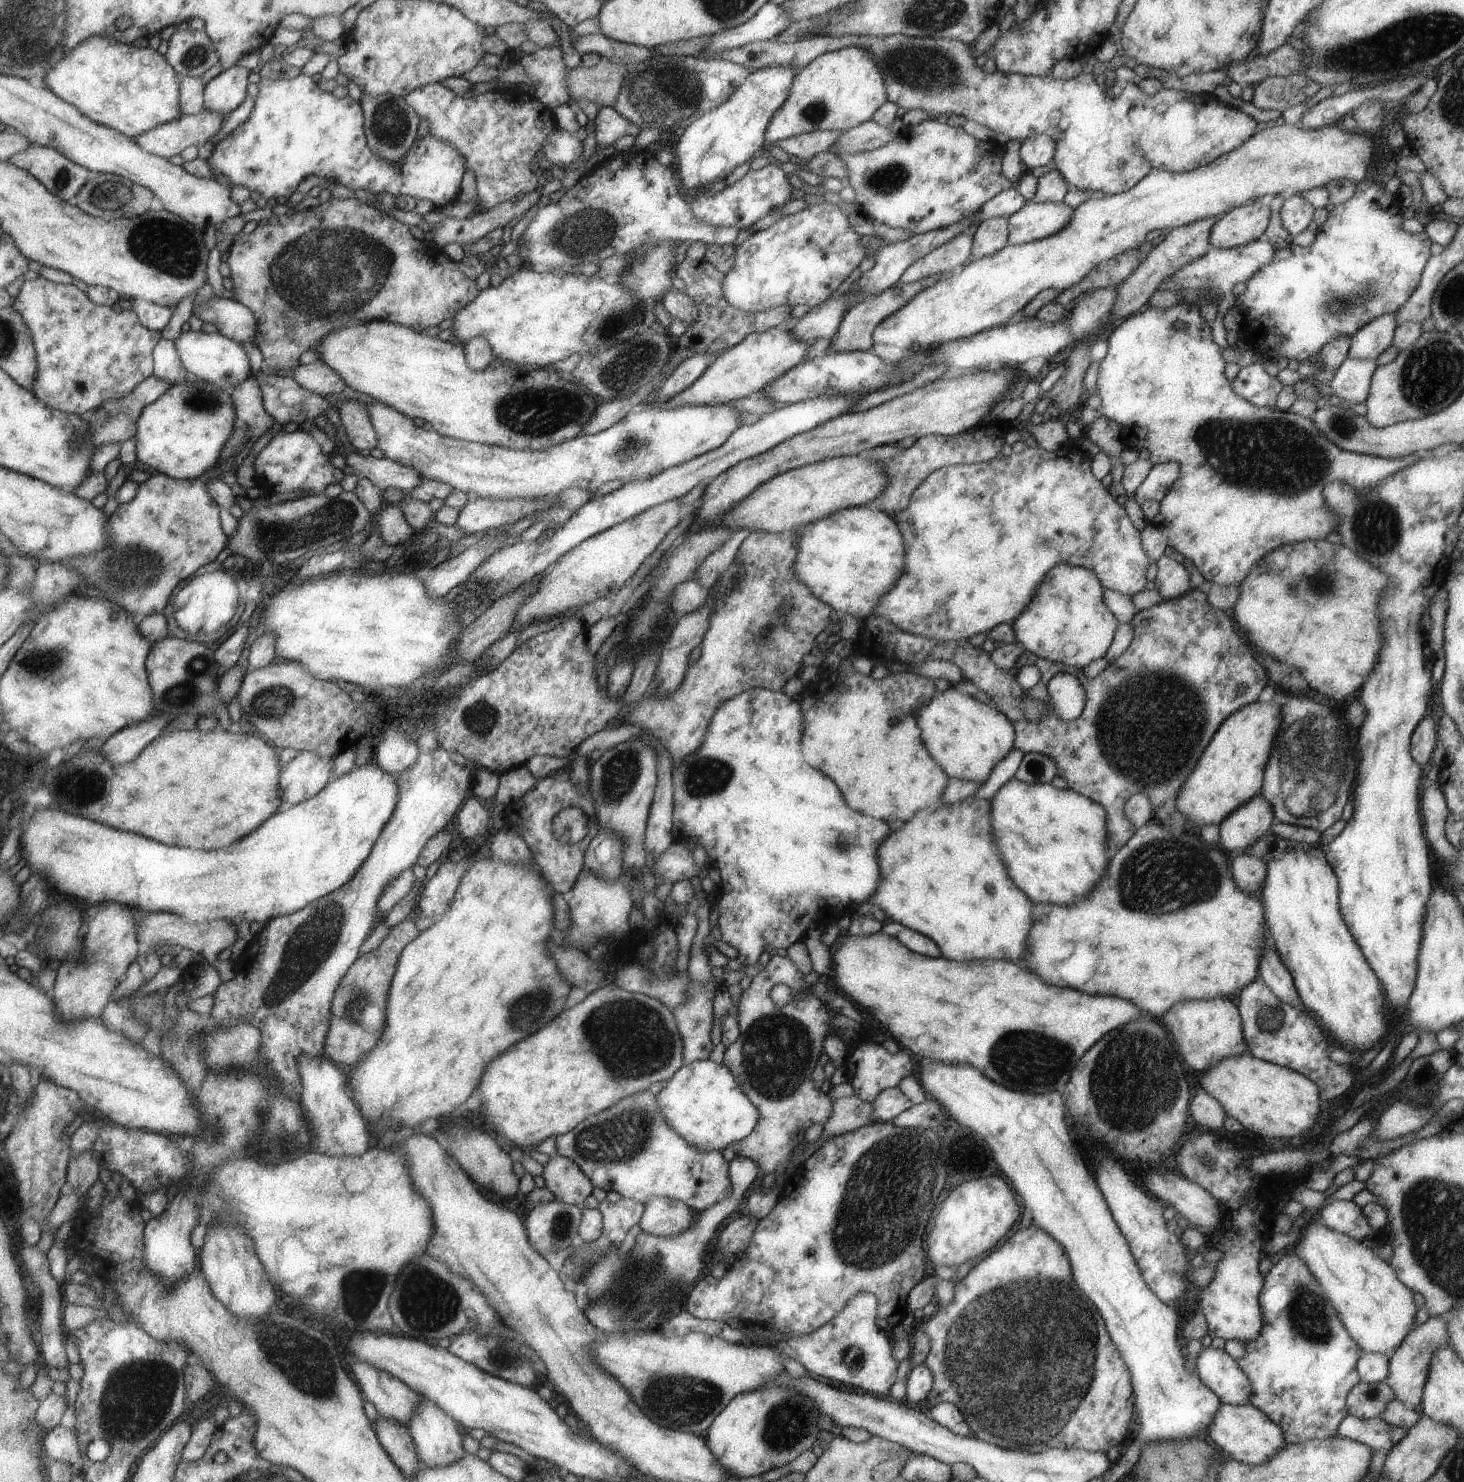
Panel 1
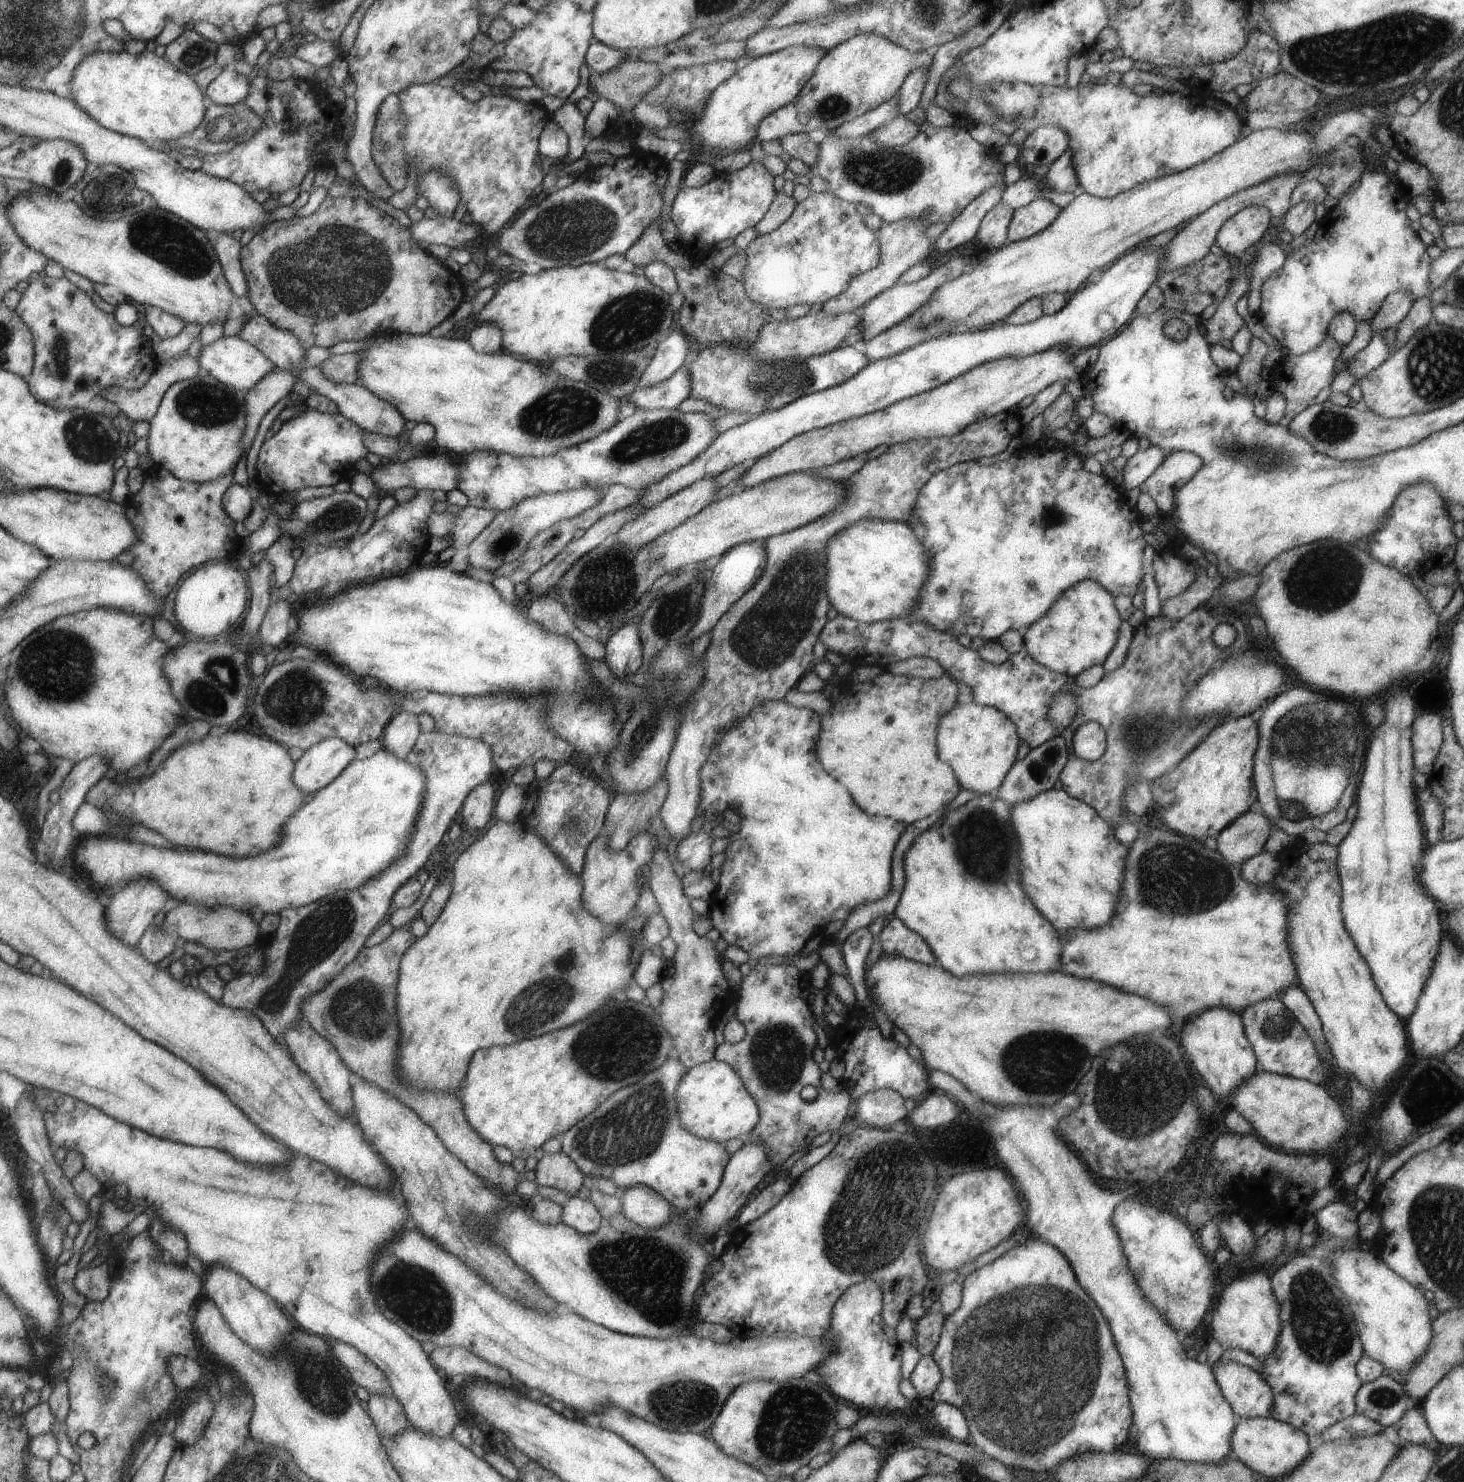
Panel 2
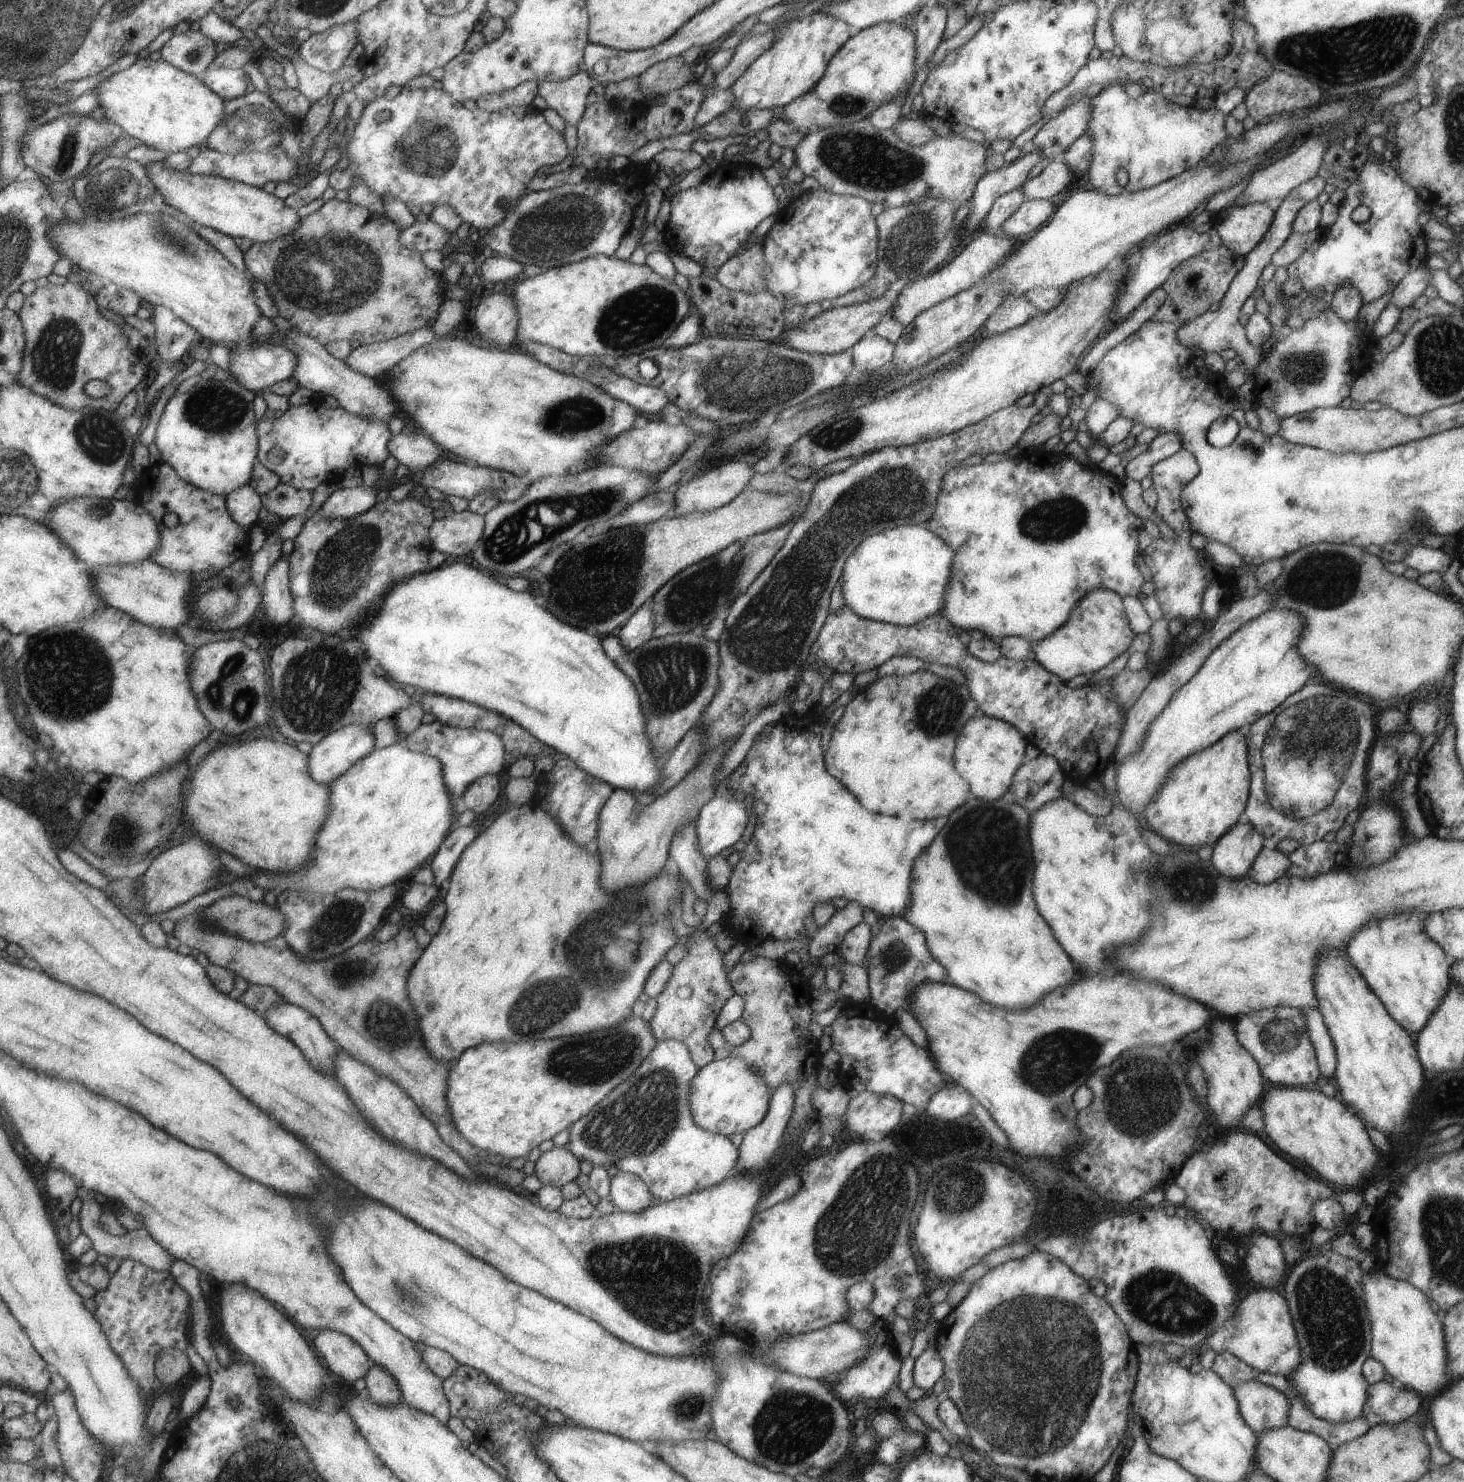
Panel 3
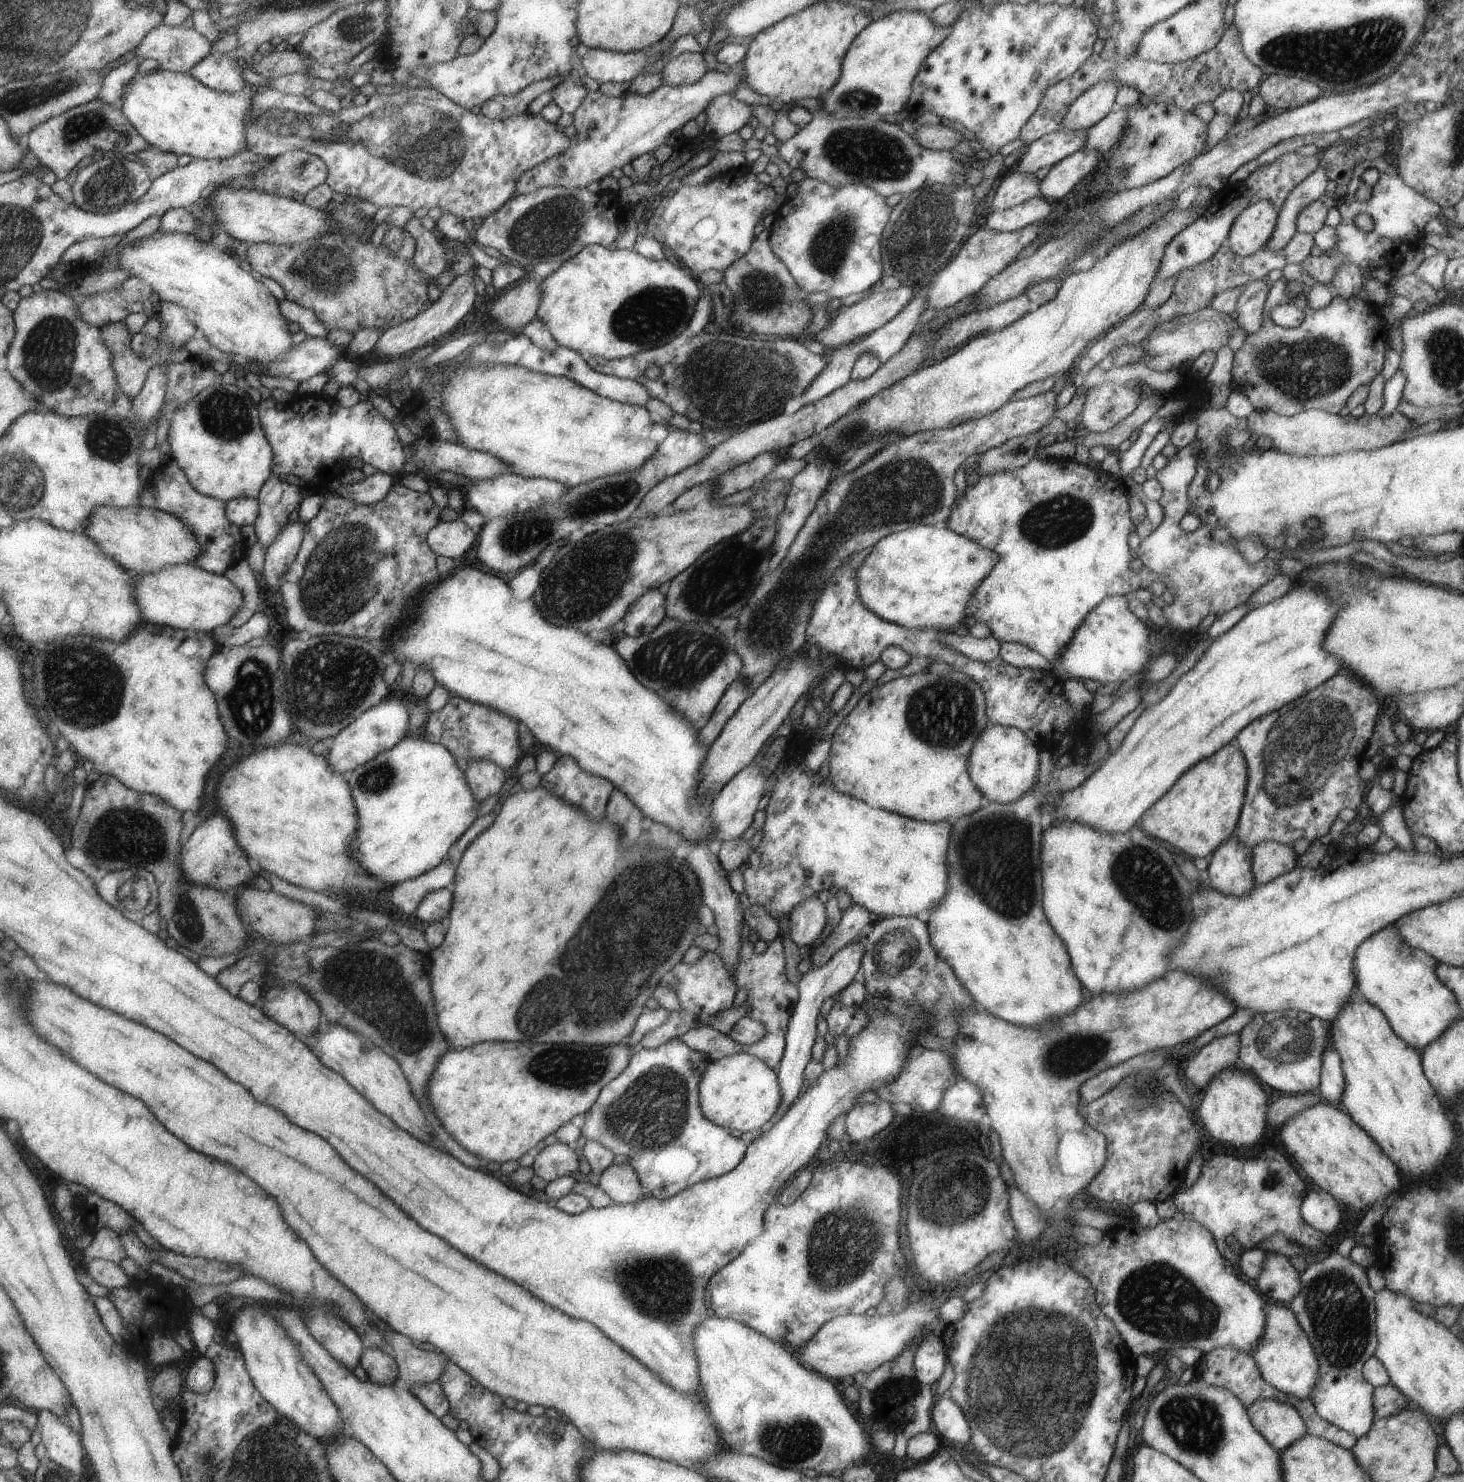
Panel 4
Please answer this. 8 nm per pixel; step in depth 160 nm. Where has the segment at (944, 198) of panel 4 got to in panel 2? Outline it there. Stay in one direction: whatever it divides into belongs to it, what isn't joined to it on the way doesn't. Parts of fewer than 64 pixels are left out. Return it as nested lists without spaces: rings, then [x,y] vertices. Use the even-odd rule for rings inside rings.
[[[919,218],[899,219],[889,224],[883,223],[875,232],[880,256],[877,266],[854,276],[843,292],[822,303],[821,311],[833,316],[859,309],[869,299],[877,296],[877,294],[895,283],[904,270],[912,267],[916,262],[925,261],[927,254],[932,252],[930,250],[930,242],[932,240],[923,236],[923,230],[928,225],[928,223],[923,223]]]

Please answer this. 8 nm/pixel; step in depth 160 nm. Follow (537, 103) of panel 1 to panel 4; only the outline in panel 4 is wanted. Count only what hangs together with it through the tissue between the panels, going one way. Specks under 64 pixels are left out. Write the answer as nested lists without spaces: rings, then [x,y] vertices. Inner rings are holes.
[[[269,87],[254,88],[254,95],[250,98],[251,106],[257,106],[265,110],[265,115],[259,122],[246,124],[244,126],[245,149],[261,155],[262,157],[275,158],[280,154],[295,149],[301,149],[309,154],[318,156],[327,165],[327,178],[324,180],[332,192],[339,192],[349,196],[355,196],[361,201],[371,202],[373,206],[381,207],[403,207],[415,212],[417,208],[433,208],[438,206],[442,212],[458,216],[460,219],[471,218],[476,223],[483,220],[488,214],[495,212],[506,200],[515,194],[516,182],[519,177],[536,164],[551,158],[552,156],[567,150],[570,145],[568,136],[563,133],[563,128],[558,128],[556,123],[546,121],[539,113],[529,114],[527,112],[507,117],[503,120],[491,120],[483,116],[480,112],[473,112],[460,107],[453,101],[450,101],[445,95],[437,92],[437,89],[423,87],[408,88],[404,92],[397,92],[394,95],[382,95],[381,92],[373,92],[368,96],[368,101],[361,106],[351,105],[350,108],[340,109],[339,112],[323,110],[315,106],[307,97],[303,95],[286,95],[278,93]],[[269,110],[280,110],[283,114],[278,121],[270,120]]]

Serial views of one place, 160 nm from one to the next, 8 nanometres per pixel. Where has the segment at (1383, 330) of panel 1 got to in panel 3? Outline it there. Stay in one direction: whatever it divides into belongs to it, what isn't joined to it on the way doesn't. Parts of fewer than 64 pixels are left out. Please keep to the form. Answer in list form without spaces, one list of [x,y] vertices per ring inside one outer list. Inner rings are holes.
[[[1426,264],[1423,269],[1407,273],[1390,292],[1389,303],[1396,306],[1400,311],[1407,306],[1412,306],[1413,301],[1423,295],[1428,285],[1429,269]]]

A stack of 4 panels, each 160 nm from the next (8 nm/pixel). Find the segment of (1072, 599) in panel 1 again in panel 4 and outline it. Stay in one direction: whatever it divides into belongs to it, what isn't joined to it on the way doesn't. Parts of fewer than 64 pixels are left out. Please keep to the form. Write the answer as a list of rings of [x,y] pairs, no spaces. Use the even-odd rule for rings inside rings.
[[[1107,595],[1089,609],[1073,636],[1070,636],[1062,654],[1050,662],[1050,670],[1059,678],[1083,678],[1103,685],[1108,682],[1121,684],[1125,680],[1136,681],[1136,675],[1149,659],[1147,638],[1150,630],[1127,608],[1128,601],[1123,595]]]

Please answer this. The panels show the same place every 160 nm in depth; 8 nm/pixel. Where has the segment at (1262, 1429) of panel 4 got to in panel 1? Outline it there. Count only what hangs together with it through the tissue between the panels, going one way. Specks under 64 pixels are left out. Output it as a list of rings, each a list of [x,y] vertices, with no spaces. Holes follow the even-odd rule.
[[[1210,1345],[1195,1356],[1195,1372],[1199,1380],[1217,1395],[1221,1403],[1247,1403],[1249,1381],[1224,1349]]]

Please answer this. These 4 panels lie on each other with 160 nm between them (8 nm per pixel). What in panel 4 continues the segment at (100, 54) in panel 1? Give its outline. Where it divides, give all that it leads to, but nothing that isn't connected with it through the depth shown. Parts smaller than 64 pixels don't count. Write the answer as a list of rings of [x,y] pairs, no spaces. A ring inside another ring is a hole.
[[[161,68],[136,74],[127,86],[124,86],[120,107],[135,125],[141,136],[153,147],[165,152],[178,154],[183,160],[189,159],[222,159],[235,156],[245,149],[243,121],[248,118],[251,109],[250,99],[237,93],[226,93],[203,84],[195,75]]]

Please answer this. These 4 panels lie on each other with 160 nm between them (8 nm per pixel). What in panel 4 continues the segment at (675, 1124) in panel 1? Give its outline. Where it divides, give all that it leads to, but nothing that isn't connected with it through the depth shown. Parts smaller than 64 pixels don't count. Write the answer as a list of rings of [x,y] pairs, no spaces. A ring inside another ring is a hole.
[[[735,1053],[720,1059],[709,1059],[698,1084],[702,1115],[721,1128],[755,1132],[770,1124],[778,1109],[781,1093],[777,1075],[761,1059],[747,1053]]]

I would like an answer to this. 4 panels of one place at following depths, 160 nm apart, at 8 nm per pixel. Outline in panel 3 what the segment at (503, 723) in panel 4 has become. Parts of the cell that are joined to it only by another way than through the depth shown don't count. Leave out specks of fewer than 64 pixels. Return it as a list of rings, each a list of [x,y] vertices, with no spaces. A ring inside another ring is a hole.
[[[437,720],[422,724],[402,739],[406,747],[414,753],[424,754],[438,760],[446,793],[452,806],[464,795],[469,783],[483,775],[498,775],[508,761],[501,739],[491,731],[458,729]]]

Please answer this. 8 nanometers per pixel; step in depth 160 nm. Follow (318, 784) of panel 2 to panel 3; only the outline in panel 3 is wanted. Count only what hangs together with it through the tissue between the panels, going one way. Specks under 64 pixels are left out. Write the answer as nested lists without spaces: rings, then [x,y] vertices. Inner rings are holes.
[[[347,725],[326,734],[312,745],[306,754],[307,774],[317,784],[330,785],[341,773],[344,773],[356,760],[369,754],[374,748],[374,730],[364,725]]]

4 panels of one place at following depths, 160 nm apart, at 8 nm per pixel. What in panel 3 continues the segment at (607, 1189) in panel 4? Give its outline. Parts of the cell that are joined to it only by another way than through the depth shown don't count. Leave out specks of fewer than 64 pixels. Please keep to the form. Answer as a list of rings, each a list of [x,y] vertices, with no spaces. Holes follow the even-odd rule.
[[[617,1172],[610,1179],[610,1201],[624,1213],[636,1213],[655,1204],[647,1185],[631,1173]]]

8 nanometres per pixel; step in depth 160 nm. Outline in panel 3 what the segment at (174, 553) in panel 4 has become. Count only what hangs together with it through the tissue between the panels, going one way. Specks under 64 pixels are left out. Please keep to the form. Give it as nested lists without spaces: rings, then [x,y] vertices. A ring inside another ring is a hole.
[[[82,496],[61,501],[53,507],[43,524],[92,570],[147,560],[160,545],[160,527],[156,518],[143,505],[126,497],[119,500]]]

